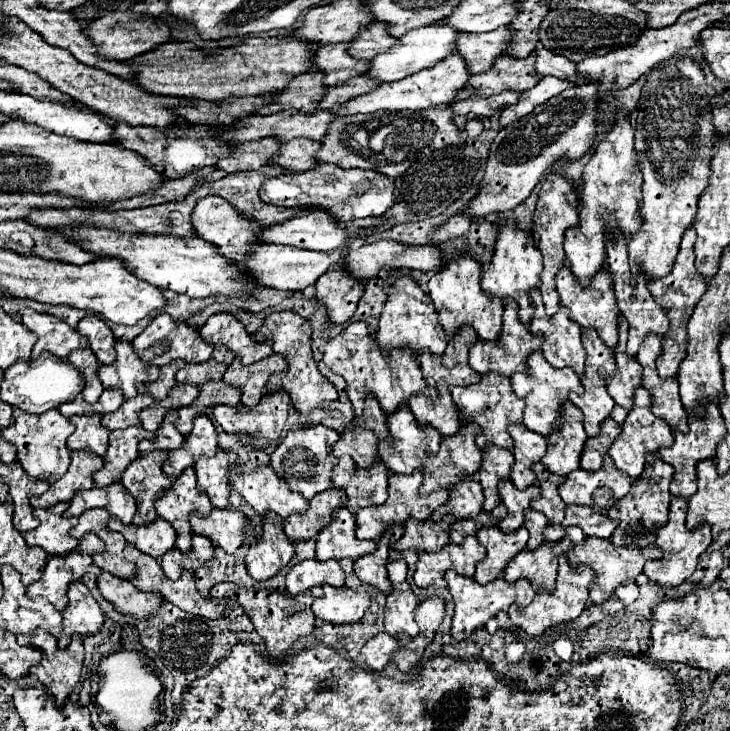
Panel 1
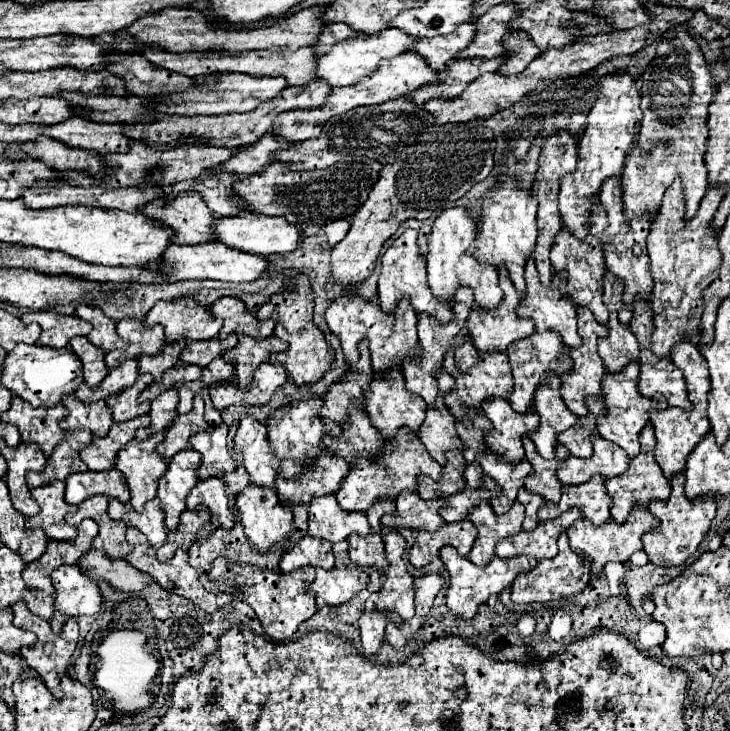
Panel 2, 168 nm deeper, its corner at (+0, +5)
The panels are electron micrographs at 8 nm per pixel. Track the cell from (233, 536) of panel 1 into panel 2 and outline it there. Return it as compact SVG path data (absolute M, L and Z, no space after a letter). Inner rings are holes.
M208 479L208 481L198 481L196 487L188 493L186 507L188 509L198 509L204 505L212 515L218 517L220 527L232 529L234 525L234 509L230 507L230 495L228 487L222 479Z

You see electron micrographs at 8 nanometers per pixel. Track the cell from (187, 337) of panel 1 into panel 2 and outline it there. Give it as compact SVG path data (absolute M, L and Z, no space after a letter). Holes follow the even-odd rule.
M192 297L178 301L158 301L146 315L150 327L164 325L164 341L172 345L180 339L210 341L222 329L222 319L210 315L208 309L198 305Z

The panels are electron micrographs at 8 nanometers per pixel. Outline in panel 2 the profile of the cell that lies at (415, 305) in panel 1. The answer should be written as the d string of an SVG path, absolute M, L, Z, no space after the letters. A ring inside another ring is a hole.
M406 229L384 253L382 257L382 275L378 279L378 301L380 307L386 313L394 313L398 303L402 299L408 299L412 309L420 315L432 315L440 325L446 325L452 319L452 307L446 303L436 301L436 297L432 297L428 283L426 283L426 261L420 257L418 245L416 245L416 231L414 229Z

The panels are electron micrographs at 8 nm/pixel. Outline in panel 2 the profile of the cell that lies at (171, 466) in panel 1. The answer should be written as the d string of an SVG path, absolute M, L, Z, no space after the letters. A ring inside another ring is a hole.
M200 395L194 397L194 409L186 415L178 415L172 425L168 427L164 441L156 447L156 453L170 461L176 453L188 447L188 439L196 433L208 431L208 423L204 419L204 401Z

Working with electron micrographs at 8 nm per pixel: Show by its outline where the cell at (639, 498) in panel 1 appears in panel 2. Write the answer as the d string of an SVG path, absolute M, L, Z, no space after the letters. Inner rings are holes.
M646 425L640 433L640 453L630 461L630 469L620 475L620 477L612 477L612 479L606 479L606 491L612 499L612 507L610 507L610 513L612 513L612 519L616 523L624 523L624 519L628 519L632 507L636 503L640 505L648 505L650 501L666 501L670 497L670 483L668 479L664 477L660 465L656 463L654 459L654 445L656 445L656 437L654 437L654 431L650 425Z

